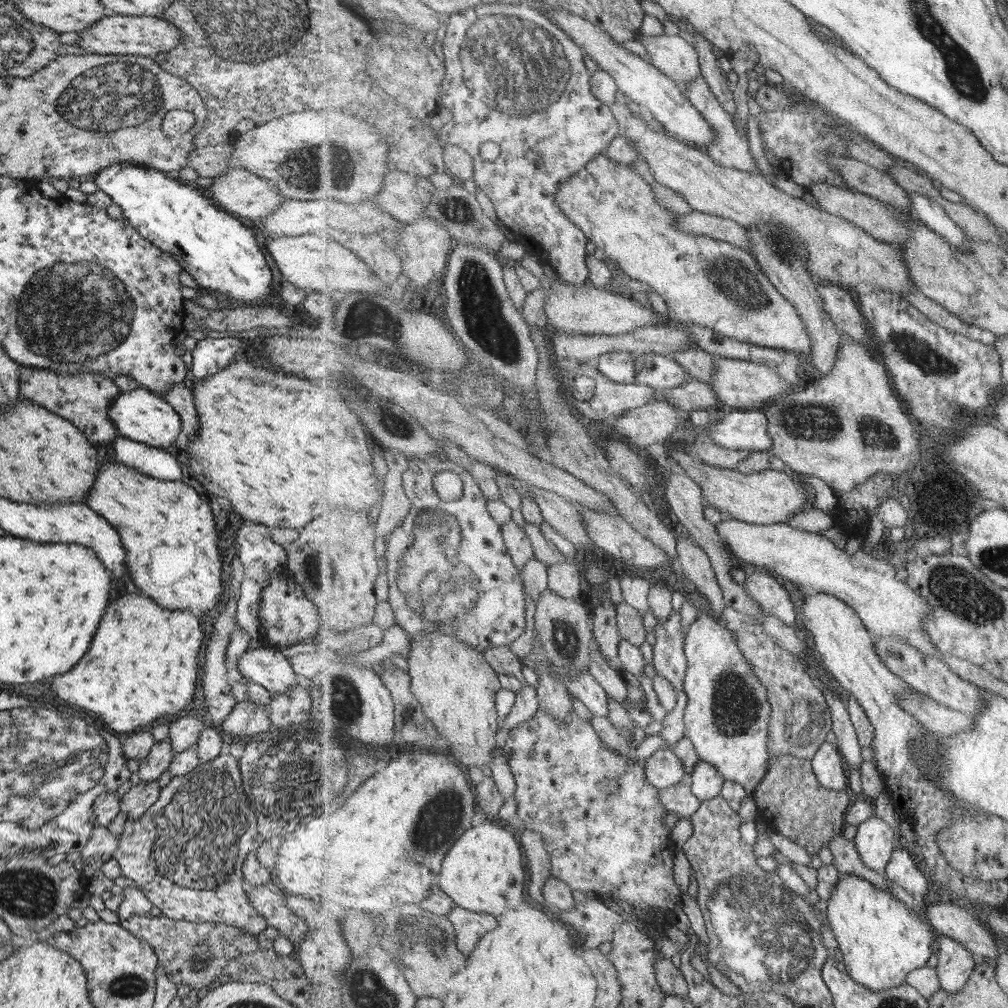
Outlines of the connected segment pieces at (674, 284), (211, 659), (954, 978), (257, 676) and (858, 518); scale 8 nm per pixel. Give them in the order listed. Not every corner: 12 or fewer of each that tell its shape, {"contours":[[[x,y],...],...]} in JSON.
{"contours":[[[597,155],[556,202],[693,323],[783,349],[812,336],[752,252],[678,229],[652,183]],[[235,598],[213,618],[203,660],[205,723],[219,728],[236,703],[225,677]],[[953,938],[937,940],[937,974],[959,992],[975,971],[973,952]],[[282,649],[239,656],[241,676],[271,694],[296,684]],[[883,472],[839,493],[833,516],[848,538],[865,541],[872,516],[893,495]]]}

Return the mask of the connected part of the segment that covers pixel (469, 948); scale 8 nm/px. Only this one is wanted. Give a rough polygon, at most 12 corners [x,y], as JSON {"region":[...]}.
{"region":[[456,907],[448,918],[457,948],[467,958],[498,918]]}

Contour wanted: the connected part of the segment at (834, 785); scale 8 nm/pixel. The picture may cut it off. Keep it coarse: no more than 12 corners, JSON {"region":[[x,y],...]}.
{"region":[[836,743],[821,745],[812,765],[823,786],[848,788],[848,767]]}

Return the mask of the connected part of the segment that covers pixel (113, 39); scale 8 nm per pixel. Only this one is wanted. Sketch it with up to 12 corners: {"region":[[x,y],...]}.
{"region":[[113,15],[79,32],[87,53],[149,57],[180,30],[157,17]]}

